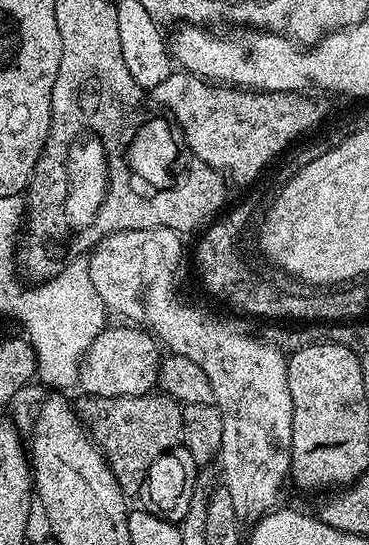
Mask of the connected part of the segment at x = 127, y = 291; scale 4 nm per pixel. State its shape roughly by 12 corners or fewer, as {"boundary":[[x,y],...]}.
{"boundary":[[121,230],[89,253],[104,308],[197,362],[223,416],[240,521],[280,503],[287,356],[179,300],[183,240]]}

